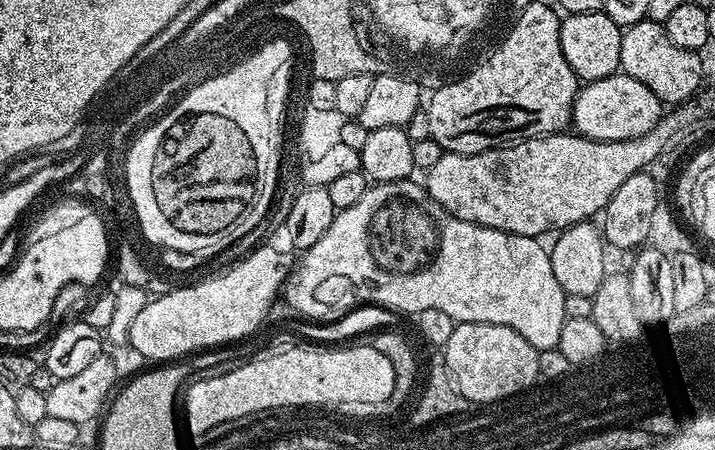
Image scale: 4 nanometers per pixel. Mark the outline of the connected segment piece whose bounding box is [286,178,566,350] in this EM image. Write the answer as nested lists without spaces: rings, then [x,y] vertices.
[[[409,178],[385,184],[373,183],[366,190],[366,194],[362,194],[362,198],[358,198],[358,202],[354,202],[354,206],[339,209],[334,222],[330,222],[330,230],[326,230],[326,234],[322,234],[322,238],[318,238],[318,242],[314,242],[314,246],[299,253],[300,261],[297,264],[295,261],[294,271],[286,281],[286,296],[288,292],[289,306],[300,315],[300,318],[307,318],[312,322],[339,320],[341,316],[345,316],[357,306],[379,306],[389,309],[393,313],[412,312],[412,314],[419,314],[422,310],[442,310],[442,314],[450,314],[450,318],[457,324],[490,322],[498,326],[510,326],[510,330],[518,330],[518,334],[522,334],[522,338],[526,338],[526,342],[530,342],[532,348],[537,350],[555,349],[560,343],[560,334],[566,319],[566,313],[564,313],[566,294],[562,290],[562,286],[558,286],[558,278],[554,278],[551,251],[547,247],[543,248],[537,237],[519,236],[513,232],[484,228],[481,224],[454,218],[454,214],[450,214],[445,208],[438,206],[438,202],[434,202],[434,198],[430,198],[428,189],[423,183],[415,184],[414,181],[415,179]]]

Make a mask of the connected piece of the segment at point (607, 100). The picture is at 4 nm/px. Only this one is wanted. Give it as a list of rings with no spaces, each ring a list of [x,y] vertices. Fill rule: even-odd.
[[[617,74],[601,80],[587,81],[577,91],[576,101],[572,107],[571,127],[577,133],[591,140],[633,140],[650,130],[662,119],[662,105],[642,82],[634,78]]]

